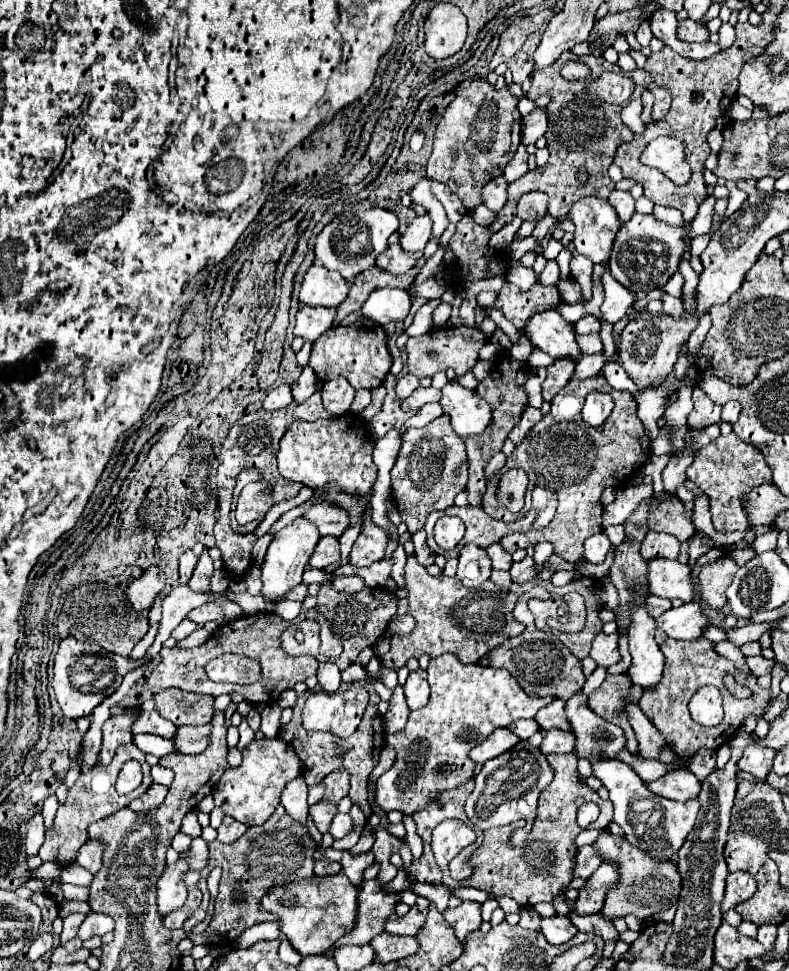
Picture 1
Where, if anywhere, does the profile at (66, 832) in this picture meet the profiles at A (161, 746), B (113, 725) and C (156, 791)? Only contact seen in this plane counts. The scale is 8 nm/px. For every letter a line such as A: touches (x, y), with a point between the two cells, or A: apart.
A: touches (138, 748)
B: touches (114, 754)
C: touches (141, 795)

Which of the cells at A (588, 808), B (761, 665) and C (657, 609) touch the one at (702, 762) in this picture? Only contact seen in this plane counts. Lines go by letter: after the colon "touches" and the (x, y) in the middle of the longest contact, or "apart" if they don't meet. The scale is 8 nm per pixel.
A: apart
B: apart
C: apart

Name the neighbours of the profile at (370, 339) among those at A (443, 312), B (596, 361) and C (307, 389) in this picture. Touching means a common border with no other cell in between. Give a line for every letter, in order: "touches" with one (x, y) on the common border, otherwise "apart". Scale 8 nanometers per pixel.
A: apart
B: apart
C: touches (315, 373)

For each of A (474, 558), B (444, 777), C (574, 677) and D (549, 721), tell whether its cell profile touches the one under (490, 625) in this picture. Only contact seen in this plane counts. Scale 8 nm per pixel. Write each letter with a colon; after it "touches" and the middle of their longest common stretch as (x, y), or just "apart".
A: touches (468, 586)
B: touches (457, 658)
C: touches (507, 639)
D: apart

